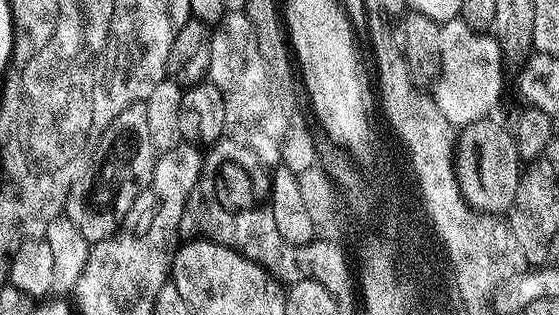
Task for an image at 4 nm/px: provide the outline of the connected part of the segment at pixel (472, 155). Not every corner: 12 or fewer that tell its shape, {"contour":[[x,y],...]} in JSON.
{"contour":[[480,119],[459,132],[454,174],[472,210],[514,205],[513,132]]}

